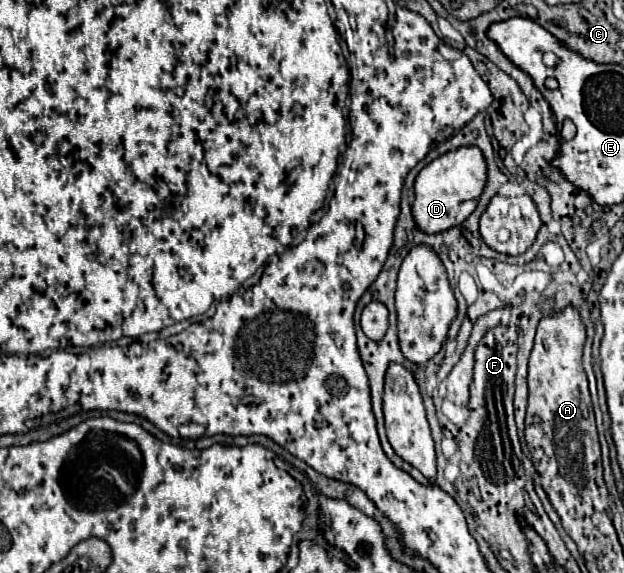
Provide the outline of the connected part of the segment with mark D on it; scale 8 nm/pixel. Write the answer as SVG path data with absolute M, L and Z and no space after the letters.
M462 146L458 150L442 154L440 158L424 166L414 184L416 200L412 204L412 214L418 222L418 228L426 230L428 234L436 234L460 226L474 212L486 182L488 166L478 146Z

